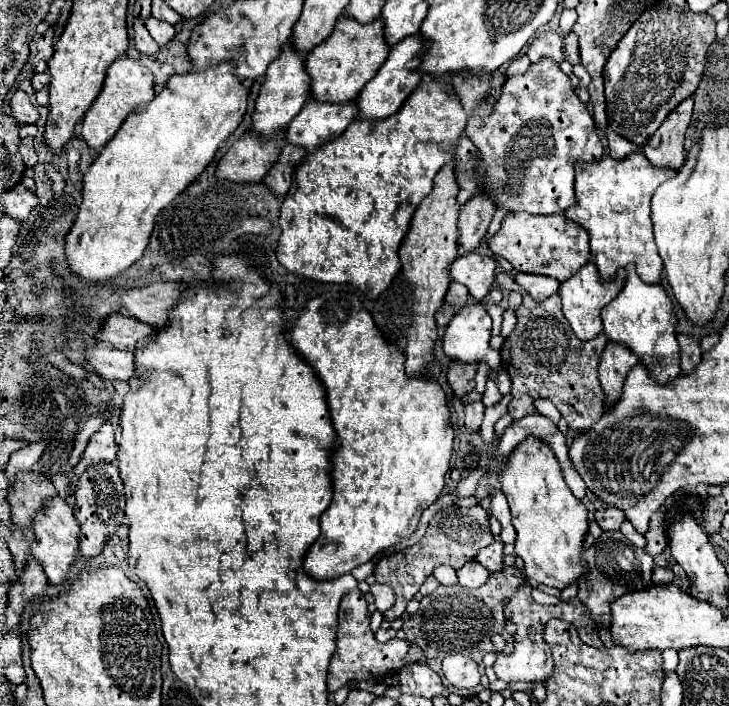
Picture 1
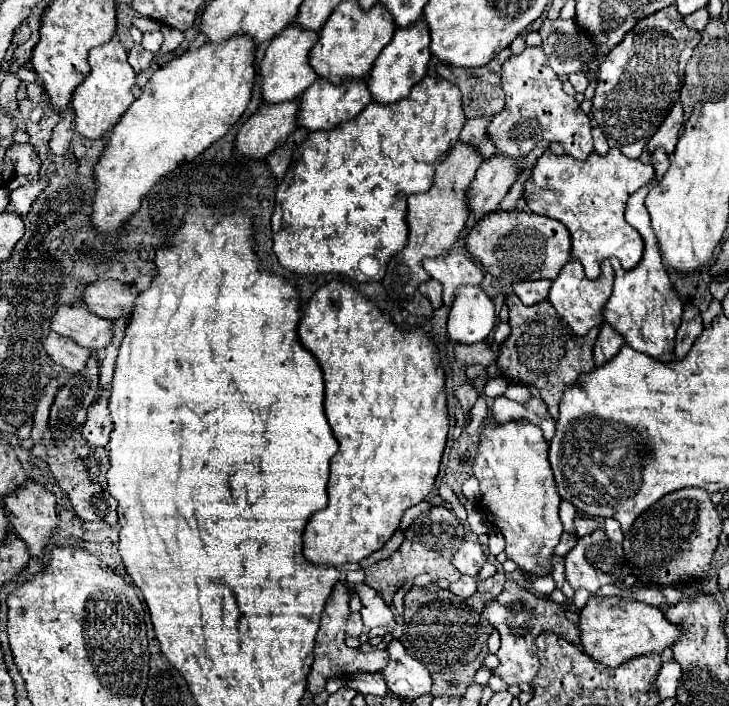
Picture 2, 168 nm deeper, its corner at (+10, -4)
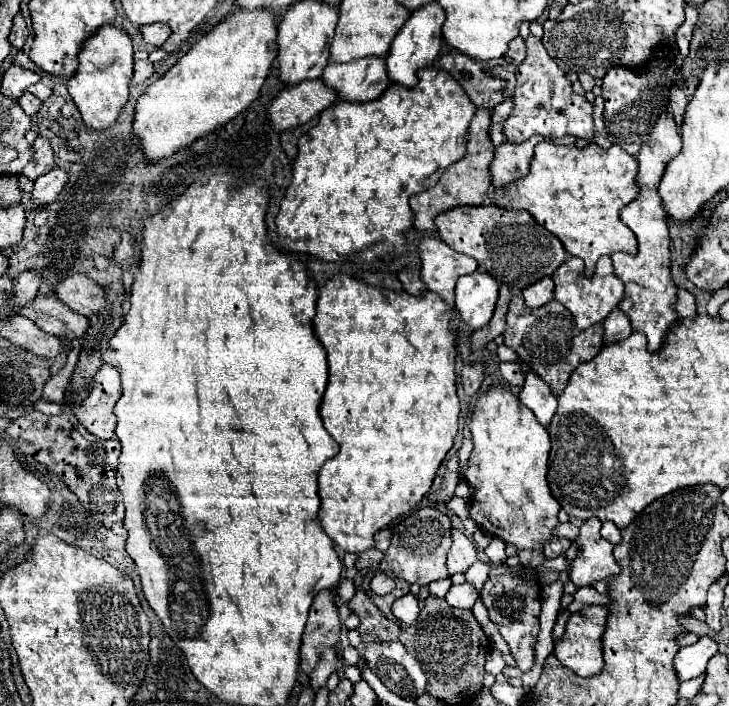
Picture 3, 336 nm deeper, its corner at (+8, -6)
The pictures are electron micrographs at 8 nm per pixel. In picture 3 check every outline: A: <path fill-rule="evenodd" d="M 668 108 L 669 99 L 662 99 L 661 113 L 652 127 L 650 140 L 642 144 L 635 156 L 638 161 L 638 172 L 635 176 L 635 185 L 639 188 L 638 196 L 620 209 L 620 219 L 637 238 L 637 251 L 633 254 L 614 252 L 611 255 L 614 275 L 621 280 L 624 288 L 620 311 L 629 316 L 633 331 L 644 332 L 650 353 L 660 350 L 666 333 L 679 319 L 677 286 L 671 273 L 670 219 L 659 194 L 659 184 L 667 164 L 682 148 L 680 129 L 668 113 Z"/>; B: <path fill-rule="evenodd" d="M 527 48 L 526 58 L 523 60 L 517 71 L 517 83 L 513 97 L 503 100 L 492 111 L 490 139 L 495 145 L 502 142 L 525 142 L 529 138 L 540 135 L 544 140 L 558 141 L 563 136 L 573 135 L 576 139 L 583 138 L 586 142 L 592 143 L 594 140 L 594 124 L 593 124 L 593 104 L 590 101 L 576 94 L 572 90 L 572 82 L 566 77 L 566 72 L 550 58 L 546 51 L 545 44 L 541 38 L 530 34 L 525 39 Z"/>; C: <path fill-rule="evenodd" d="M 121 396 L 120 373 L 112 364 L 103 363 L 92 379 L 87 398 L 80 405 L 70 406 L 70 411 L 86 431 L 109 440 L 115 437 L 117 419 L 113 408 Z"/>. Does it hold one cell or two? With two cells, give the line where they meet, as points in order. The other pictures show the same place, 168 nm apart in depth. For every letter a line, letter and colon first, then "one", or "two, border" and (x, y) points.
A: one
B: two, border (513, 97), (513, 107), (503, 123), (502, 133), (507, 140)
C: one

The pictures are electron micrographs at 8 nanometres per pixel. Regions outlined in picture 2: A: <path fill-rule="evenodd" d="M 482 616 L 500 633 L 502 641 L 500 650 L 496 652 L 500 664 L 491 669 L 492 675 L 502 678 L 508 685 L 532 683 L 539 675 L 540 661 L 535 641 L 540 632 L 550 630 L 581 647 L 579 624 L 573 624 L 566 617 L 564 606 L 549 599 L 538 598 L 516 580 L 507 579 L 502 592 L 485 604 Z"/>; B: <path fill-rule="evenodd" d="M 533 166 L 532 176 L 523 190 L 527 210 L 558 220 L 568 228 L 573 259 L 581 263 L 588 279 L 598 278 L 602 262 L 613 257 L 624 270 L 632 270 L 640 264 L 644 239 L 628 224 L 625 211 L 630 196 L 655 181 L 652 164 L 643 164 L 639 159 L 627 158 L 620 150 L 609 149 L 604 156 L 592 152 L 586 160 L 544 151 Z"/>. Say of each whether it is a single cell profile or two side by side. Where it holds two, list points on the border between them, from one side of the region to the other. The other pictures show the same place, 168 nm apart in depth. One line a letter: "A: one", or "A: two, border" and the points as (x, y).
A: one
B: one

